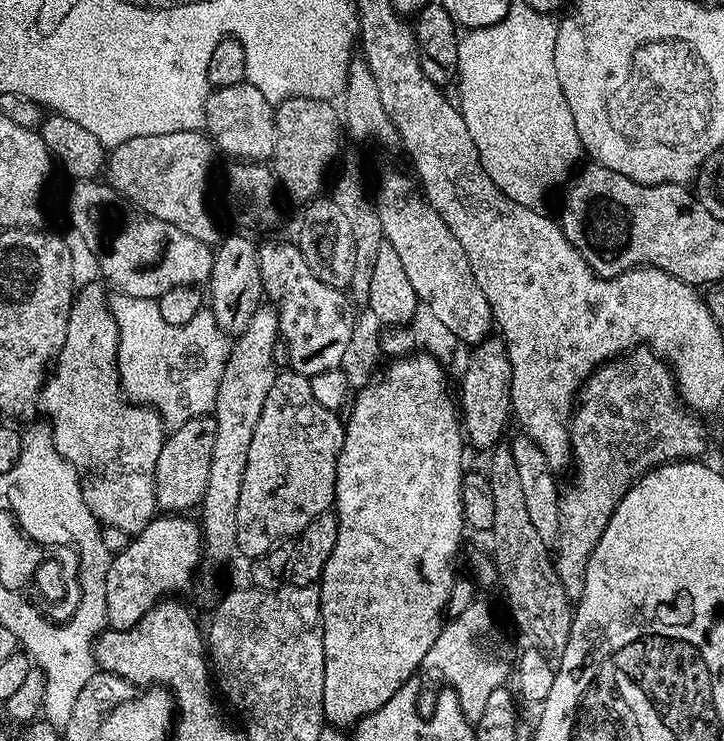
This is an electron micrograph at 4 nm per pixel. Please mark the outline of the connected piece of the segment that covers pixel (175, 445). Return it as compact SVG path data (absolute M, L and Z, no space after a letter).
M211 415L206 416L196 416L190 422L186 422L182 426L178 426L177 428L171 429L165 435L164 445L162 446L162 454L158 454L158 462L154 466L154 474L152 475L152 481L154 482L154 494L156 495L156 507L159 509L161 513L164 514L184 514L189 510L187 508L195 509L197 505L199 505L200 500L203 498L204 492L206 492L207 479L210 473L210 464L211 464L211 454L214 451L214 442L215 442L215 430L216 423L213 420Z

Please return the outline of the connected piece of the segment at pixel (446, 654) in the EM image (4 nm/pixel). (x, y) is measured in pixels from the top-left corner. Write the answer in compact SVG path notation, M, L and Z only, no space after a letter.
M473 602L463 612L453 615L440 629L434 646L428 651L427 663L432 663L444 675L449 689L460 699L468 719L475 720L482 714L493 690L505 687L504 680L514 668L514 652L508 649L508 640L488 604Z

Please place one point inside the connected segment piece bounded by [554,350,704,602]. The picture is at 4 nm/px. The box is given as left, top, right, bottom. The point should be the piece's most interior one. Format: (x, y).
(624, 424)

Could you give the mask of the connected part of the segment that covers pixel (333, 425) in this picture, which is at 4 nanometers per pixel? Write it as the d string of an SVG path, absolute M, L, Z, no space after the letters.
M277 371L274 384L266 394L261 417L254 426L246 458L245 476L237 506L237 553L252 558L264 558L283 540L299 537L301 532L318 518L318 514L333 507L336 494L336 459L340 456L340 443L344 441L344 424L335 412L326 410L314 398L310 379L300 372Z

